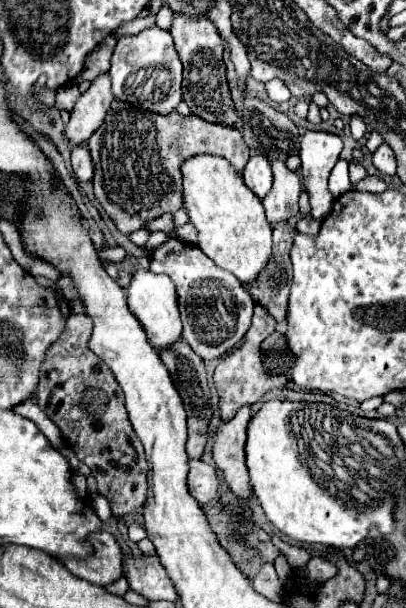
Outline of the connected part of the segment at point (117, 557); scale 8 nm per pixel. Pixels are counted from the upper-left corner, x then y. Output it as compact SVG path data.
M100 531L92 543L96 543L96 555L92 555L92 559L60 559L60 563L64 563L72 575L76 573L80 579L106 587L124 575L122 545L108 531Z

